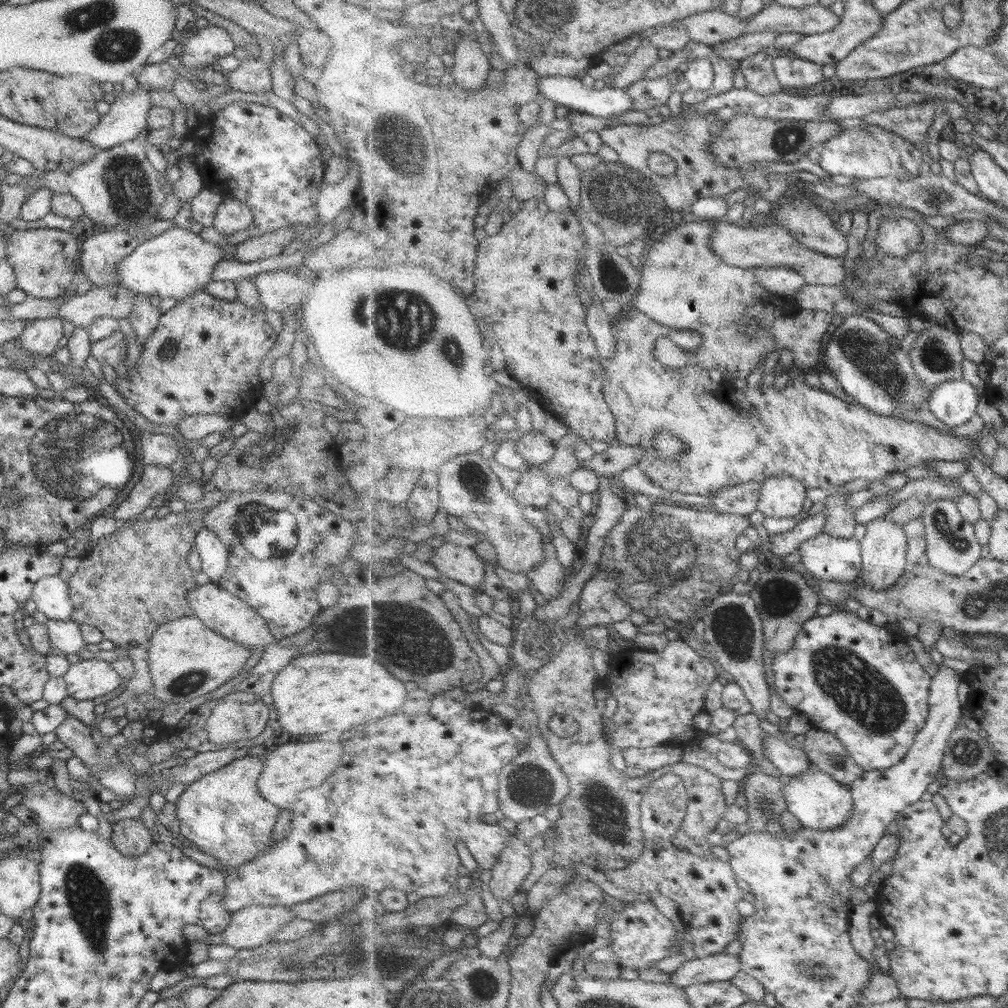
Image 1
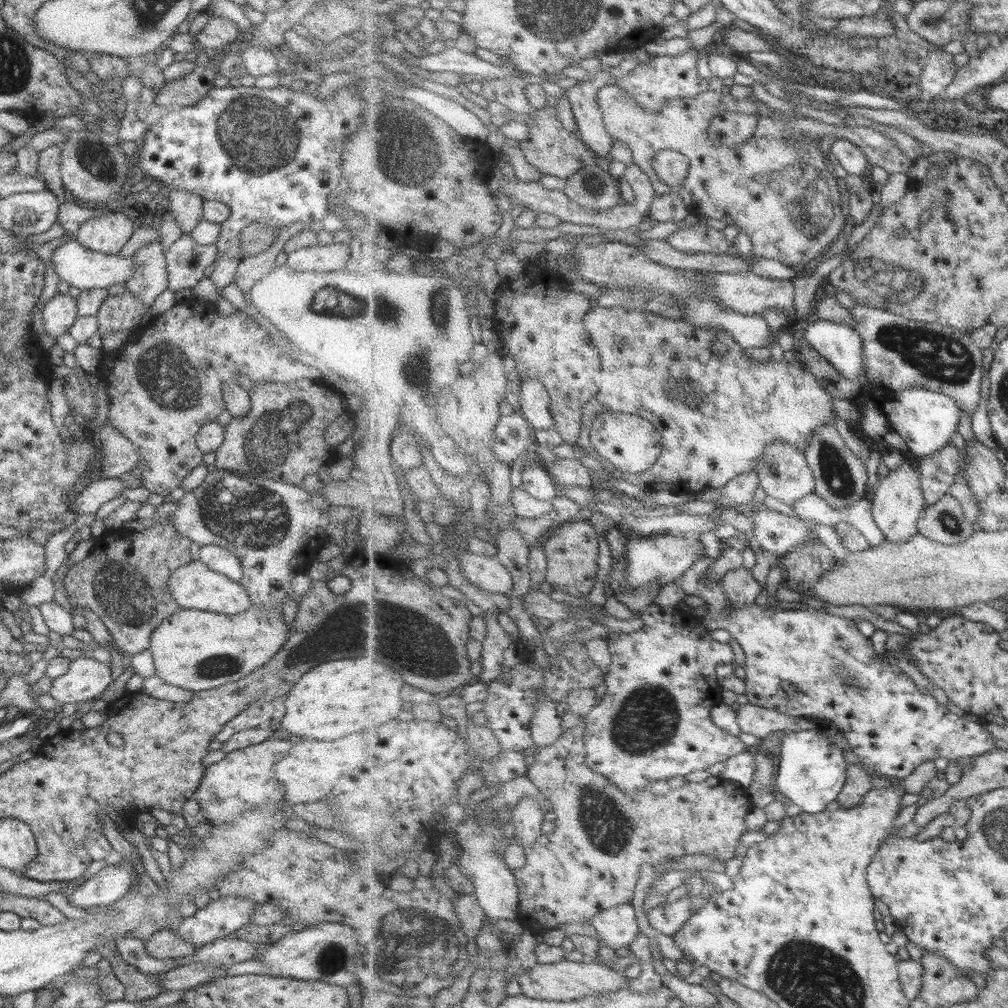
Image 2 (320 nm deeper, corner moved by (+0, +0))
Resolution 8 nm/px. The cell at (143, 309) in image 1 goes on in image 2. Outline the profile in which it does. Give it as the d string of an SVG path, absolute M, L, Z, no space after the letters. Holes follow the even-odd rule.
M152 242L140 248L133 256L136 264L125 282L126 290L151 306L169 285L164 246L160 242Z

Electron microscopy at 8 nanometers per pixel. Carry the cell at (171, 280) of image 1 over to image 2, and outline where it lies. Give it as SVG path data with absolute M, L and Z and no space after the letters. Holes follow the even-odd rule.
M67 238L67 242L54 250L52 254L53 269L69 286L75 286L82 291L90 289L108 289L112 284L126 282L134 269L134 256L122 257L120 254L108 255L90 251L79 244L77 240Z

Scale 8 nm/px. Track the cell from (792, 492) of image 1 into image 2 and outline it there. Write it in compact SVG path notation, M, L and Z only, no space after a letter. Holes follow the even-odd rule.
M778 441L769 445L762 456L757 472L761 478L761 486L771 497L793 507L798 500L802 500L817 489L817 478L813 468L810 467L809 459L796 445Z

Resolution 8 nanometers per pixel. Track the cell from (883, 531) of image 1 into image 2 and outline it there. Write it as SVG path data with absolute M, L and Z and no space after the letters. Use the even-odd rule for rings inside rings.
M909 461L880 480L875 493L873 511L876 522L885 530L887 541L894 544L908 542L921 532L919 522L927 508L927 498L922 484L922 473L918 472Z

